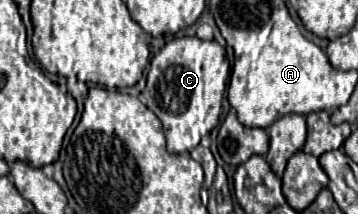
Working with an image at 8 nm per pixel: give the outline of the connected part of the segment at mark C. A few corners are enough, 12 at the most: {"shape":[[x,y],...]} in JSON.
{"shape":[[169,41],[151,61],[145,105],[167,151],[193,151],[219,123],[225,49]]}

